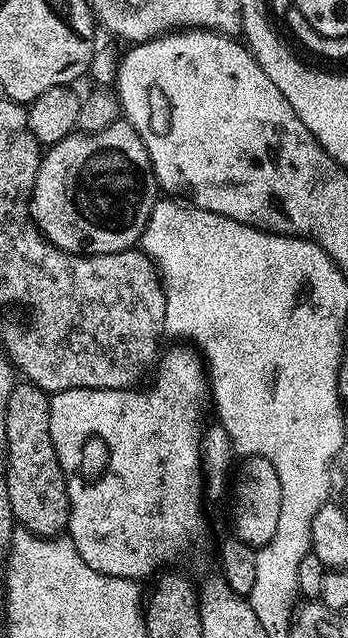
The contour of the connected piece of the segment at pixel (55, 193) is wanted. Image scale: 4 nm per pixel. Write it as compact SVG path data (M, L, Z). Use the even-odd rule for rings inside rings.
M116 120L113 125L98 130L95 134L72 132L68 134L65 140L58 142L56 146L46 147L45 153L39 159L39 171L37 172L37 180L33 184L29 213L35 222L35 227L43 233L43 237L59 250L64 250L70 254L112 254L113 252L132 249L142 239L143 229L160 194L159 181L155 178L153 164L149 160L149 152L145 148L141 136L126 120Z

